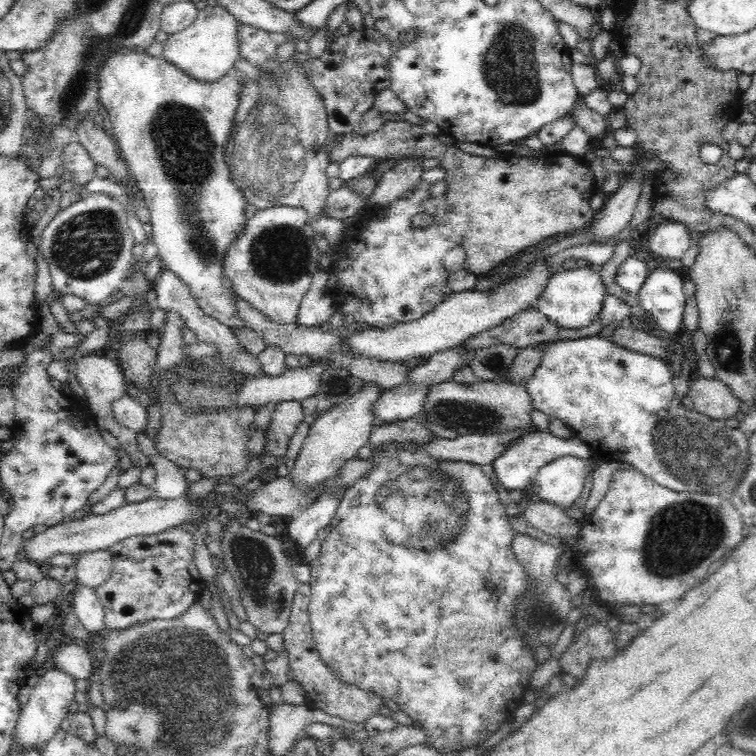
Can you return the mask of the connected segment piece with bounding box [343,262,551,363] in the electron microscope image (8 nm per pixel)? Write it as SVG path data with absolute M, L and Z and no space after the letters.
M538 262L534 268L529 268L523 275L512 277L493 291L450 292L444 302L419 320L399 323L398 327L388 328L386 331L366 329L359 334L346 337L343 344L345 348L349 348L349 354L361 354L379 361L400 363L419 356L429 357L437 352L457 347L471 336L501 326L512 316L532 309L538 296L544 292L550 277L550 264Z

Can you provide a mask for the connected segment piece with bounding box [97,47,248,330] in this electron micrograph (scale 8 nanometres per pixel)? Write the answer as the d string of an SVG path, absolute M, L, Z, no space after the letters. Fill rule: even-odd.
M122 47L117 51L110 51L109 55L101 62L97 74L97 83L99 100L110 116L112 137L120 150L119 156L127 163L127 167L134 180L133 184L141 199L140 203L149 210L149 223L153 229L153 244L157 247L160 258L163 260L164 268L176 274L188 286L191 290L191 295L196 299L196 304L208 317L218 320L220 324L224 324L224 326L228 326L230 329L247 328L246 321L243 321L243 318L239 316L236 303L234 303L236 302L237 293L233 290L232 281L225 276L225 270L223 269L227 251L242 236L247 226L245 210L248 203L241 189L233 184L233 180L230 178L230 167L228 167L228 163L225 160L226 142L230 141L230 130L235 129L234 112L238 108L238 100L240 100L240 92L242 91L244 79L242 79L242 76L230 76L226 73L215 81L201 81L194 79L194 77L191 77L188 73L182 71L182 69L178 69L176 65L166 61L162 56L153 57L146 52L141 53L134 51L133 48Z

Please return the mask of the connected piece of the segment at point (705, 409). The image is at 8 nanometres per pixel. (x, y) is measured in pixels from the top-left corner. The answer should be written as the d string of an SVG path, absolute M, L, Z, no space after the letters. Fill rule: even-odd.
M694 376L690 379L687 396L694 402L694 408L714 420L725 421L739 412L741 401L720 379Z

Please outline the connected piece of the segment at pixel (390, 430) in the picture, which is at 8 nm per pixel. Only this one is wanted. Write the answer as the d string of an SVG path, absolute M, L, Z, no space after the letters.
M412 418L398 420L398 422L392 422L392 424L374 424L368 445L374 450L386 443L412 441L415 445L418 445L430 442L432 438L436 438L434 432Z

